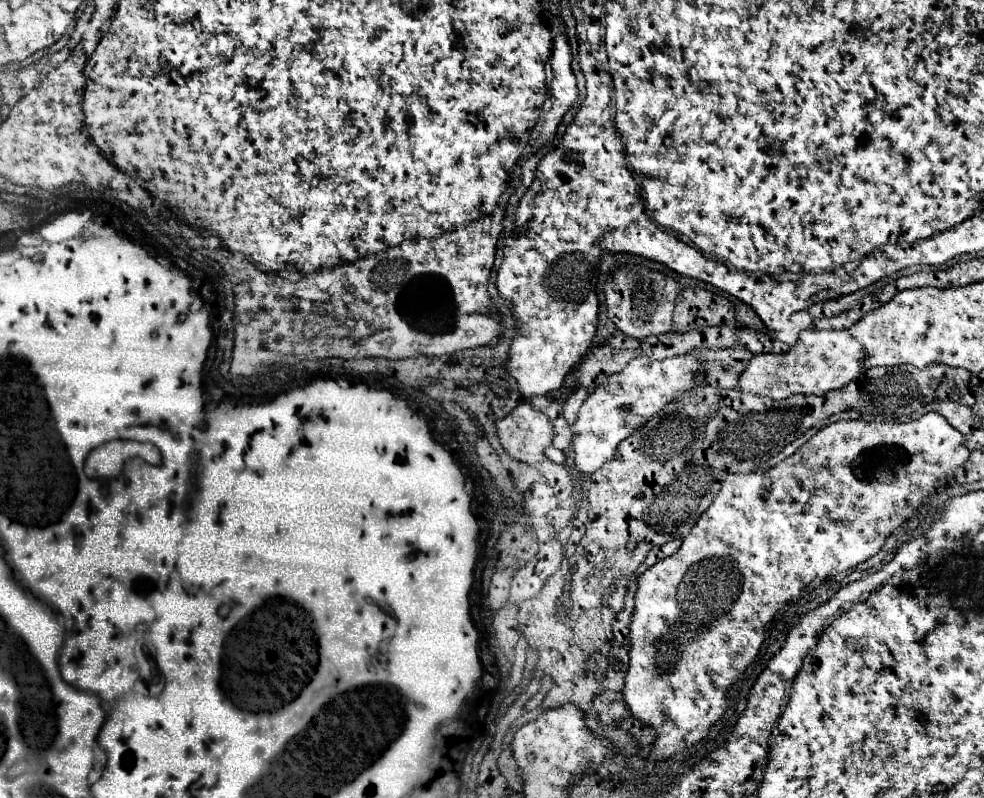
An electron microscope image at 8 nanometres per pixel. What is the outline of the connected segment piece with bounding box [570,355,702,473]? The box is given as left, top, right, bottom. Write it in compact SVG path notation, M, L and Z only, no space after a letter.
M680 355L680 357L672 357L672 359L664 359L664 361L650 361L648 357L636 357L634 361L630 361L626 365L626 369L622 369L620 373L614 373L606 379L604 385L598 385L588 399L582 403L576 421L570 425L572 429L572 453L574 453L574 465L578 467L578 471L582 473L594 473L596 469L600 469L606 461L610 461L614 457L614 449L616 445L628 437L630 433L634 433L640 425L644 425L652 415L656 415L658 411L662 411L662 407L670 401L676 399L676 393L684 391L684 389L692 389L696 387L696 371L702 367L702 363L696 357L690 355Z

